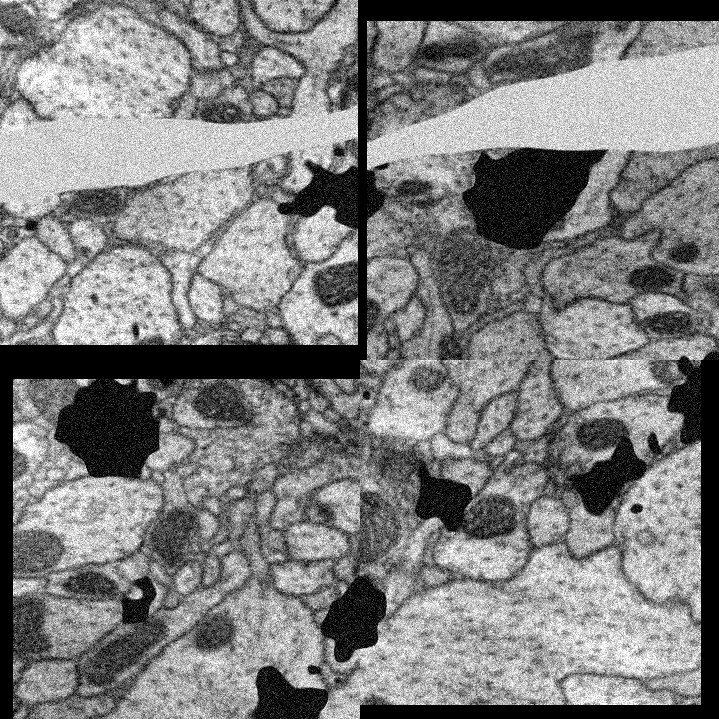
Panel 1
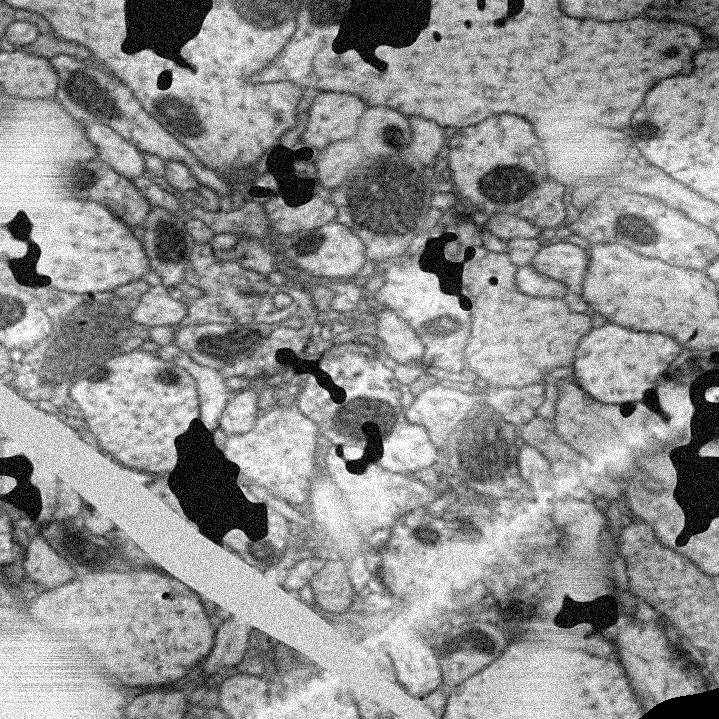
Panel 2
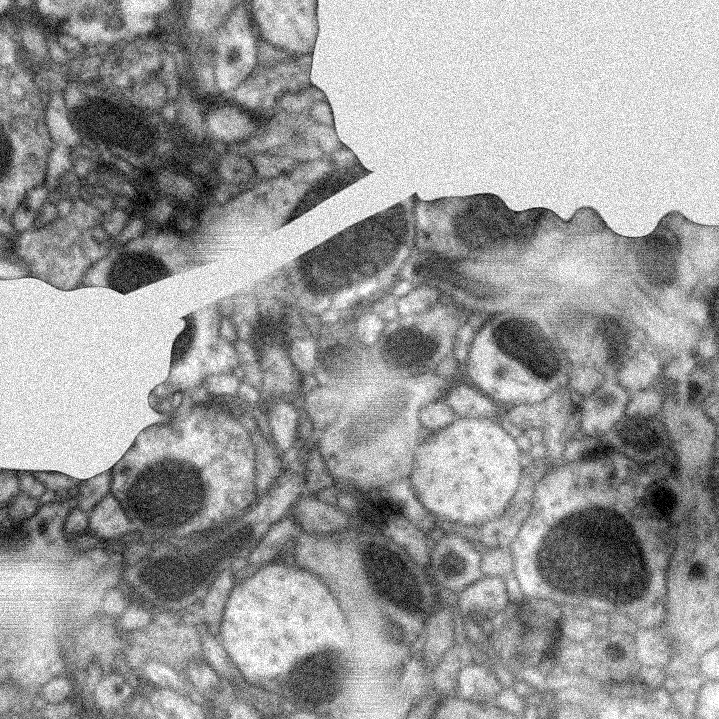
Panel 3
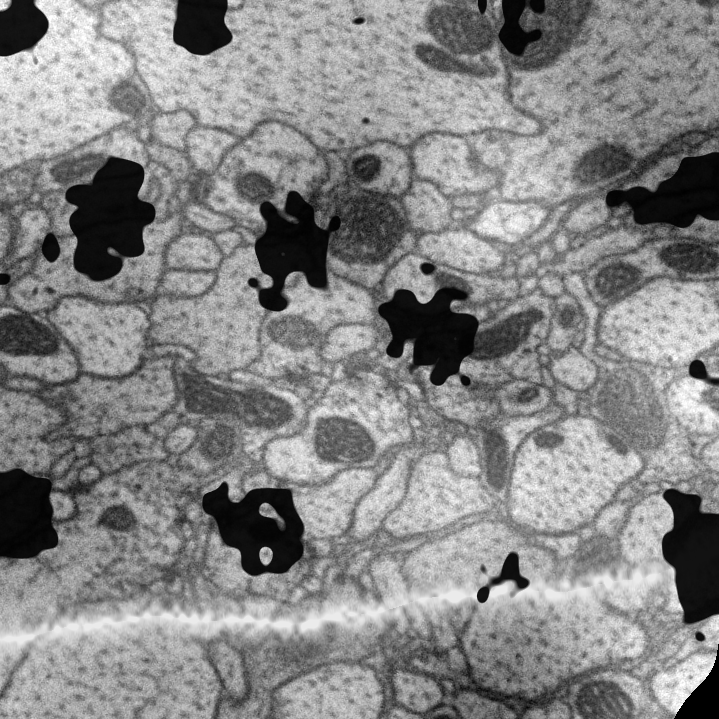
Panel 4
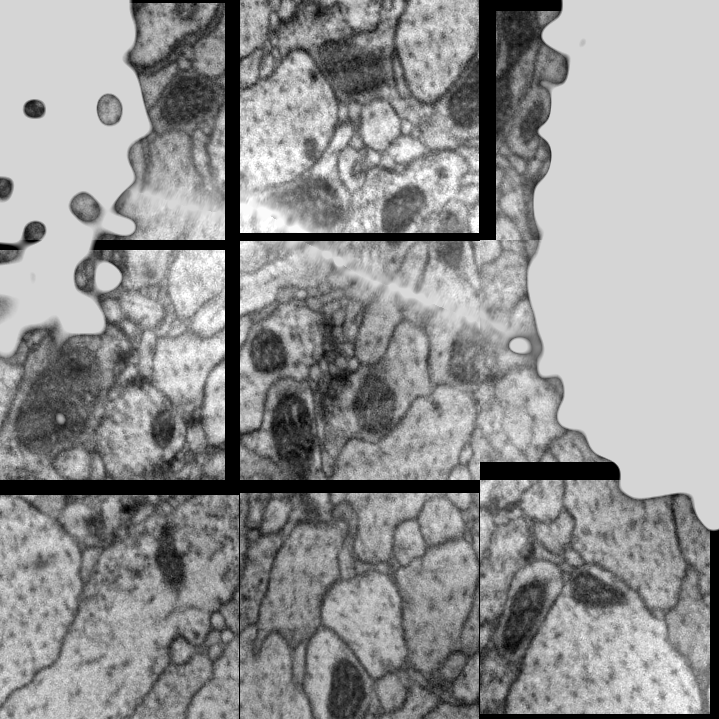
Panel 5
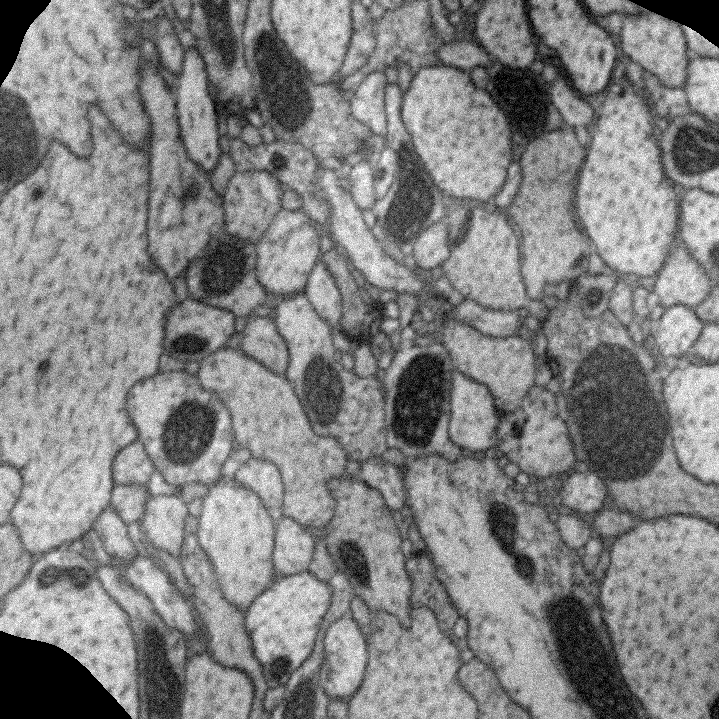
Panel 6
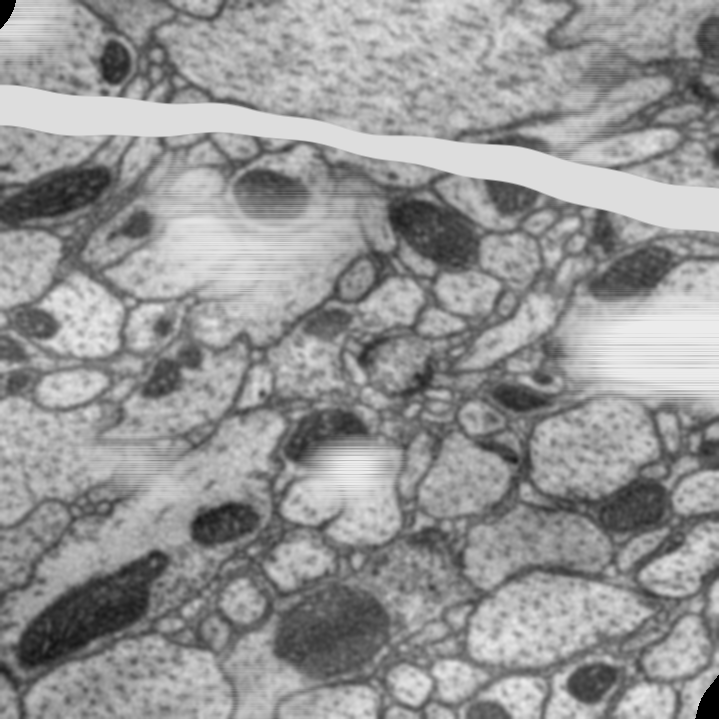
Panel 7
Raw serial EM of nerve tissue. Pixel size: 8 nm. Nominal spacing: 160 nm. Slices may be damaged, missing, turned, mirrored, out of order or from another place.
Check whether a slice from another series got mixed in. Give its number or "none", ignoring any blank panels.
3

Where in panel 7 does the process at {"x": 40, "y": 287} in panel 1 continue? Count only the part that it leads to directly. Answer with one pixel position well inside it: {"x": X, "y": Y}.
{"x": 710, "y": 489}

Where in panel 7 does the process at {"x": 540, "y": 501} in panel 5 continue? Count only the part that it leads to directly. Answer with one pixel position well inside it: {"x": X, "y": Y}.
{"x": 240, "y": 144}

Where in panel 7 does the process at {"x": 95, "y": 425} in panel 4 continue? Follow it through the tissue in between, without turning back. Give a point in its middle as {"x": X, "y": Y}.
{"x": 185, "y": 385}

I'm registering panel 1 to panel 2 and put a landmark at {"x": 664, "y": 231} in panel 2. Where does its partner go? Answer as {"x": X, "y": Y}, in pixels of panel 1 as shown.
{"x": 631, "y": 430}

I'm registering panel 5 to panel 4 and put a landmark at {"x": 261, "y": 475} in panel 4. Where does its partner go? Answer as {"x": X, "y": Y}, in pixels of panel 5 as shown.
{"x": 212, "y": 441}

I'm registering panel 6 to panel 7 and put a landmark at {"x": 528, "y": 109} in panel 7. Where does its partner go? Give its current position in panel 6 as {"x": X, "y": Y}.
{"x": 141, "y": 173}

